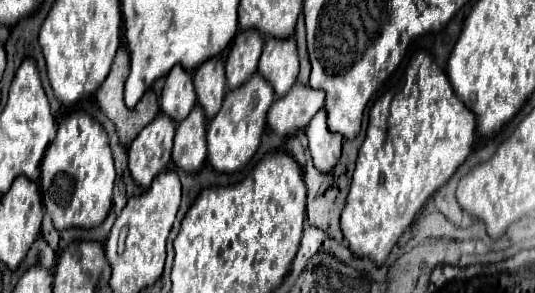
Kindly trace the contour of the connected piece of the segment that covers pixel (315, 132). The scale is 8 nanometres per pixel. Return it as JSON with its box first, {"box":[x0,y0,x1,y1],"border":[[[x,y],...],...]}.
{"box":[306,109,344,173],"border":[[[320,109],[318,115],[310,121],[310,125],[306,127],[306,135],[308,135],[308,149],[314,159],[314,167],[322,173],[330,171],[340,159],[340,149],[344,139],[328,129],[326,109]]]}

